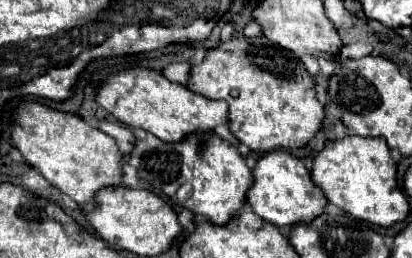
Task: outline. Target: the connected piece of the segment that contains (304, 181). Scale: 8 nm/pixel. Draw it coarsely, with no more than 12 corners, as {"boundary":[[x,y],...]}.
{"boundary":[[303,160],[257,162],[247,206],[279,228],[309,224],[329,204]]}

